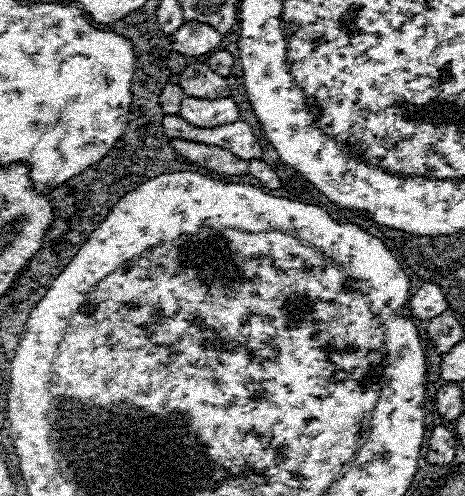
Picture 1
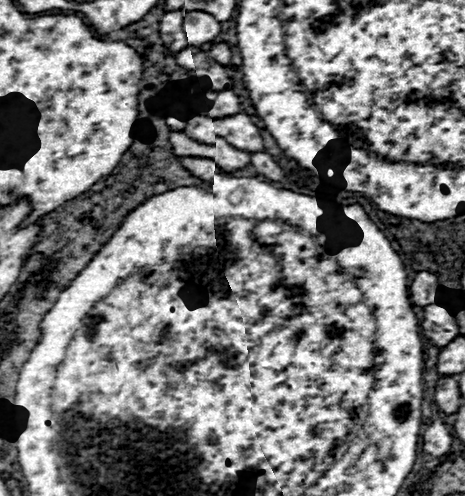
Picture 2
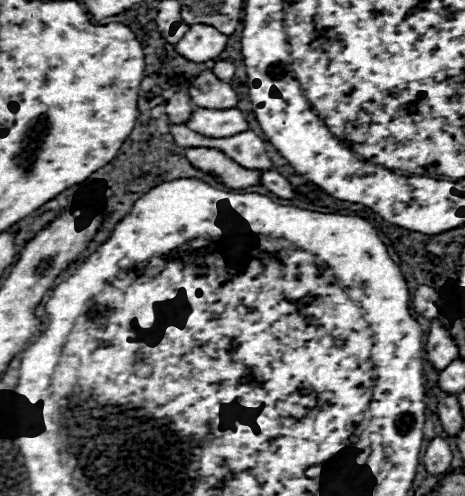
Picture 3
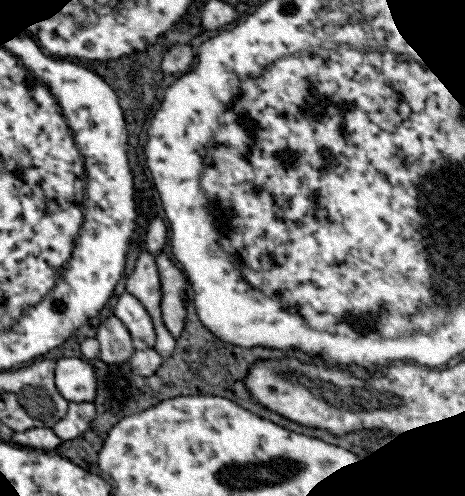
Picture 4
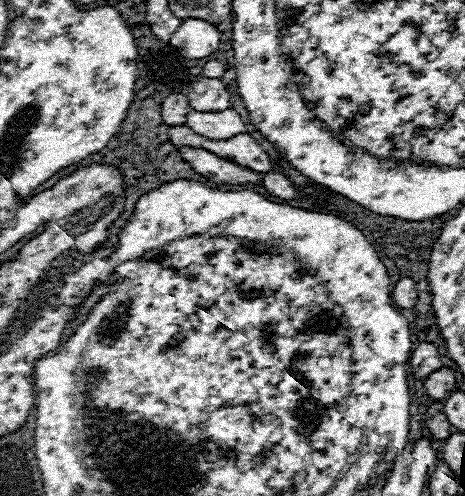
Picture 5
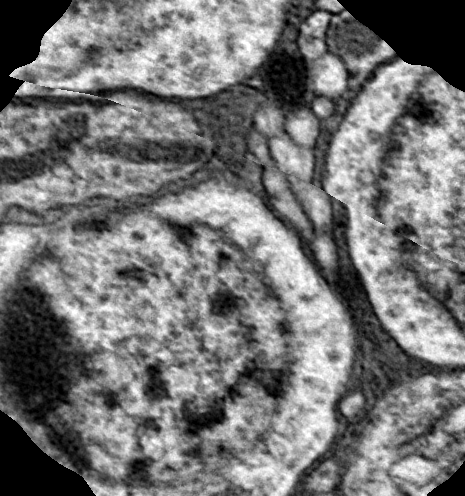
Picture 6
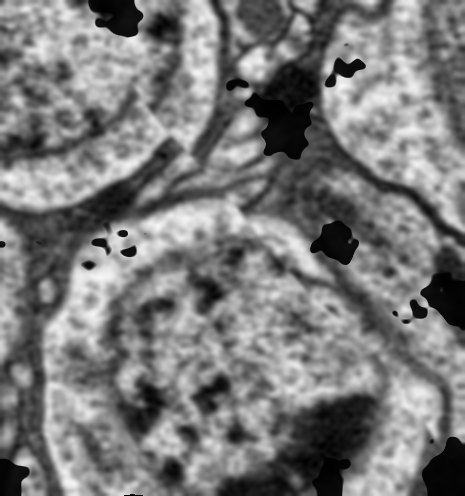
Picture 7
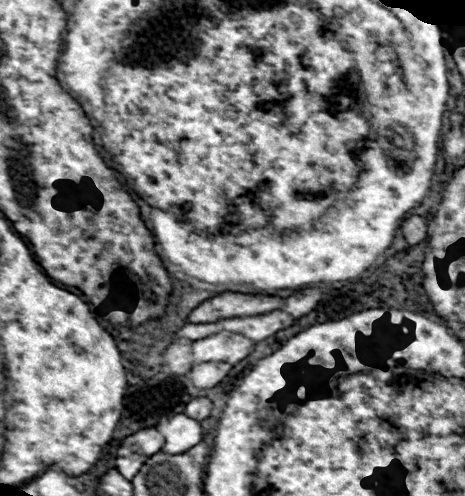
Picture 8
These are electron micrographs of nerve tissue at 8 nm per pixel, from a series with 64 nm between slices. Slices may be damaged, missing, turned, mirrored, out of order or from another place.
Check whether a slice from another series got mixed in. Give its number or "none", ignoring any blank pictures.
none

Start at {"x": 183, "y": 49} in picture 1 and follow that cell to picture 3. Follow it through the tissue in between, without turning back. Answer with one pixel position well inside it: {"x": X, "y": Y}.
{"x": 202, "y": 43}

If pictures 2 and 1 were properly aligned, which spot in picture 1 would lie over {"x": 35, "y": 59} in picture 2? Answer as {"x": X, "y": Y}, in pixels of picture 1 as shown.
{"x": 32, "y": 46}

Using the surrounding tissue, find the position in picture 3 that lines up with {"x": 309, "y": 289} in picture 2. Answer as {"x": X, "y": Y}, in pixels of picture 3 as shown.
{"x": 312, "y": 302}

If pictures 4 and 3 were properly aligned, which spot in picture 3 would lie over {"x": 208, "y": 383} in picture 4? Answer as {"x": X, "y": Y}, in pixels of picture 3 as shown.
{"x": 131, "y": 155}

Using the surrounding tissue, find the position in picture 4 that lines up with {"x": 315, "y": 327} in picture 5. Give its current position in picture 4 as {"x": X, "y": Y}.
{"x": 257, "y": 121}

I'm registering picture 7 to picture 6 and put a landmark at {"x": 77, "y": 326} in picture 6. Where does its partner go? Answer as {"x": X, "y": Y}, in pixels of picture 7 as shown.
{"x": 309, "y": 398}

